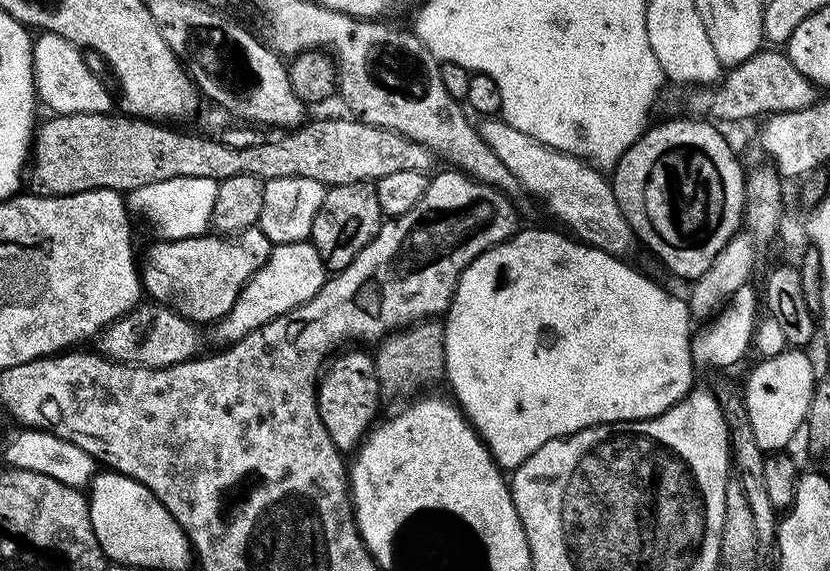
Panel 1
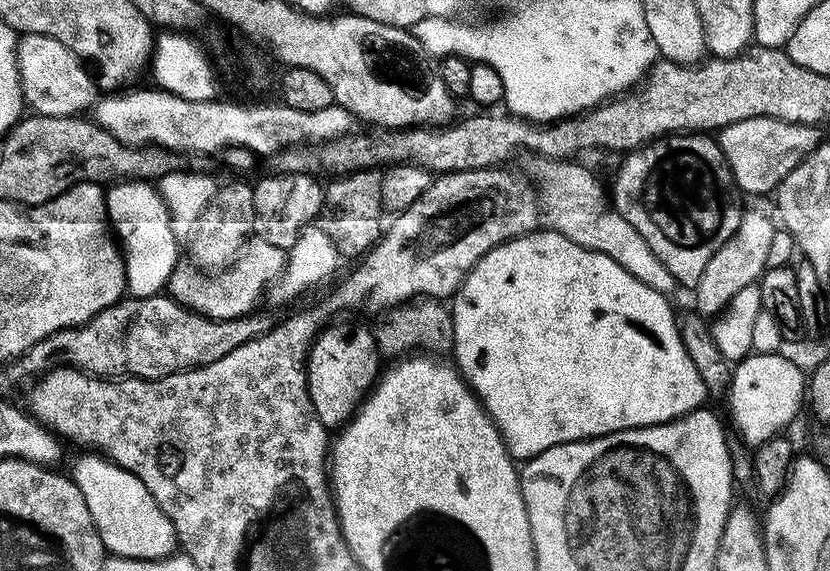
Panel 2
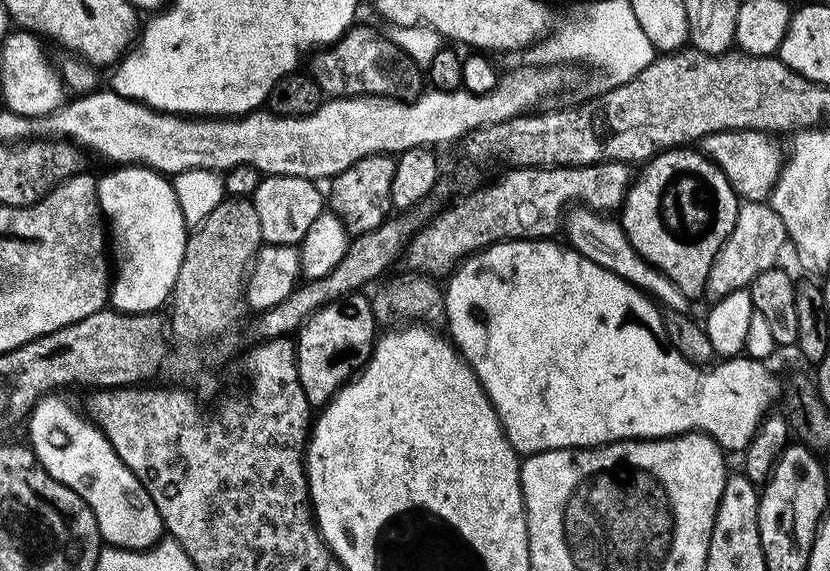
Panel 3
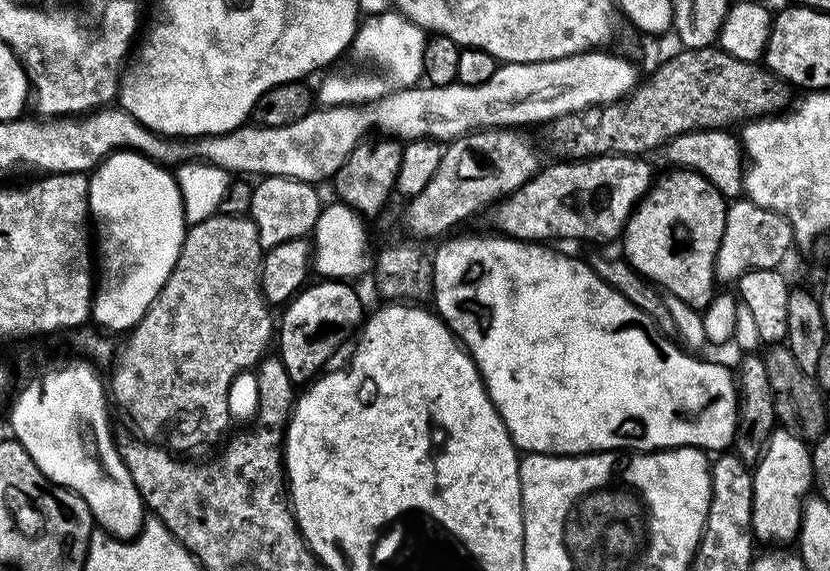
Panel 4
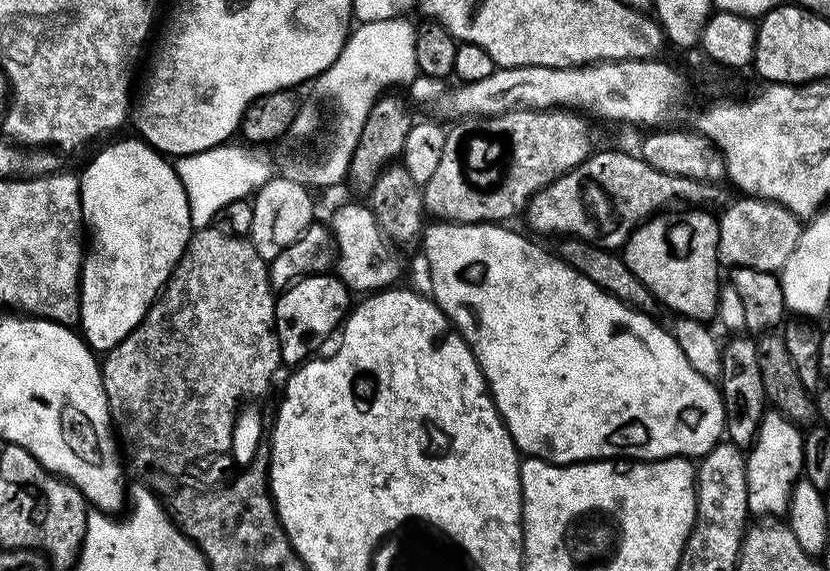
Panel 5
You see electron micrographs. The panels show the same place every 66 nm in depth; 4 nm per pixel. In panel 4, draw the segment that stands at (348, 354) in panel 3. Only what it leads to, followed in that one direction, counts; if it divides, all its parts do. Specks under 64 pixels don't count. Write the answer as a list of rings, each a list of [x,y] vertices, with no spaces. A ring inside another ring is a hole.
[[[320,278],[317,284],[309,283],[300,289],[278,316],[278,355],[286,366],[286,374],[294,377],[295,383],[307,385],[325,371],[328,359],[340,348],[348,335],[355,333],[366,319],[364,304],[351,283],[343,280]]]

